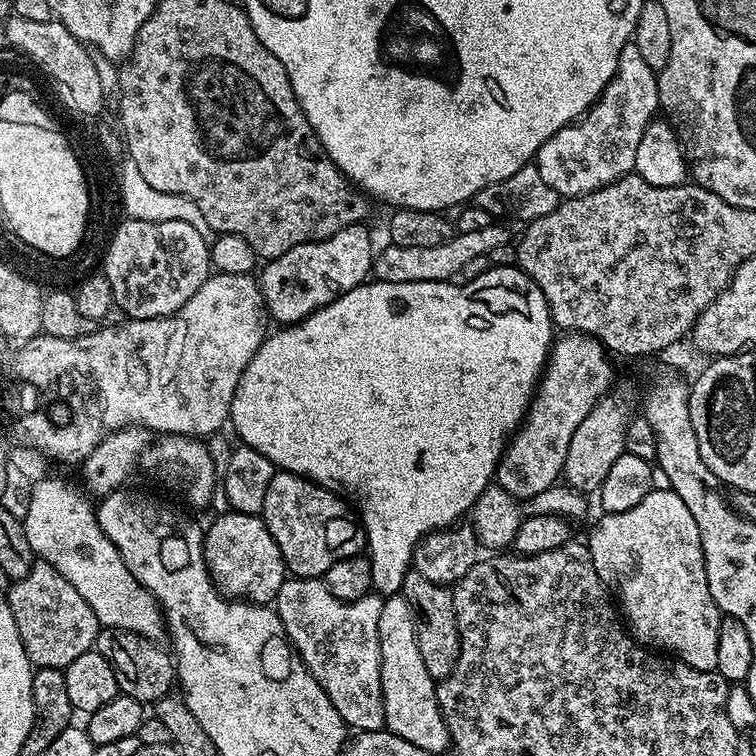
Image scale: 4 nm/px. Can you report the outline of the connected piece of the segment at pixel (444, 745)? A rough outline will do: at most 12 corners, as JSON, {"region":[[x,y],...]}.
{"region":[[403,594],[378,618],[387,731],[447,753],[437,681]]}

